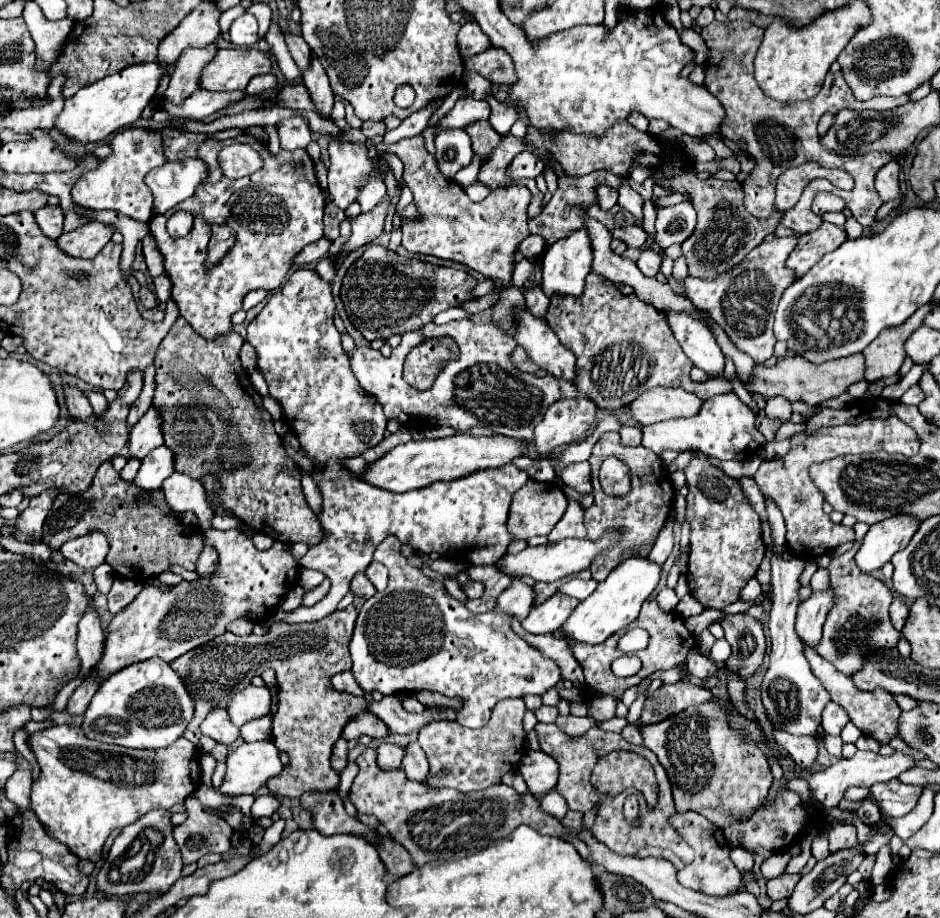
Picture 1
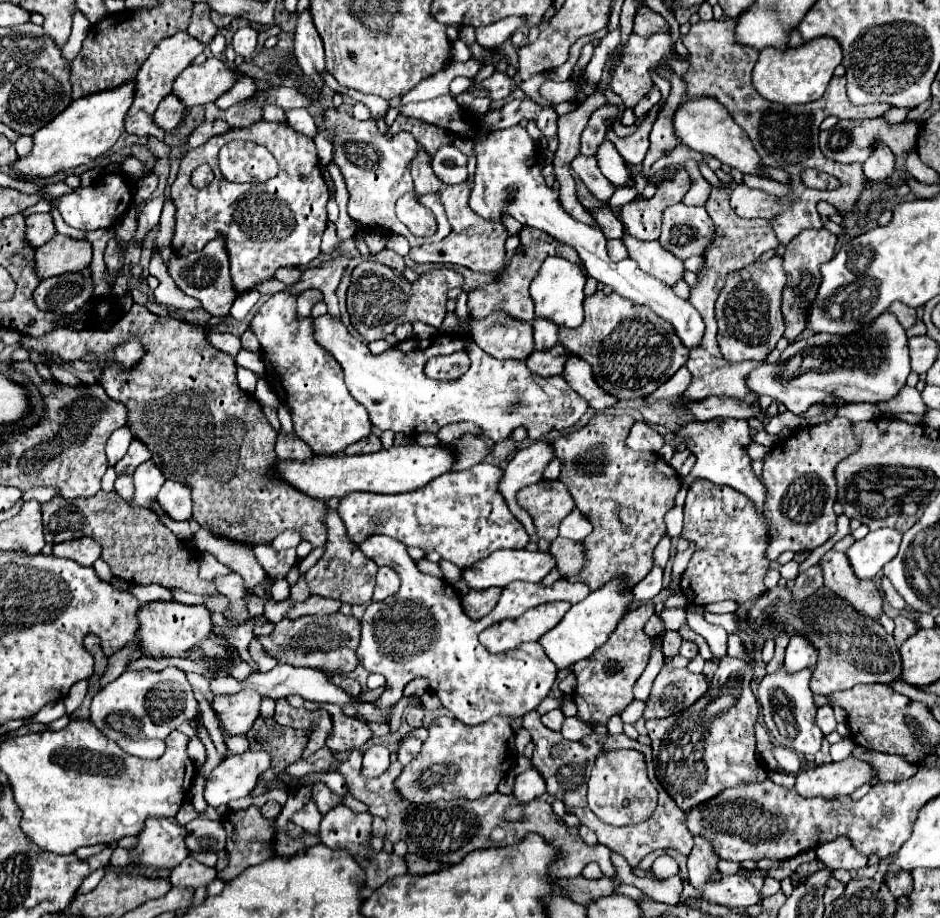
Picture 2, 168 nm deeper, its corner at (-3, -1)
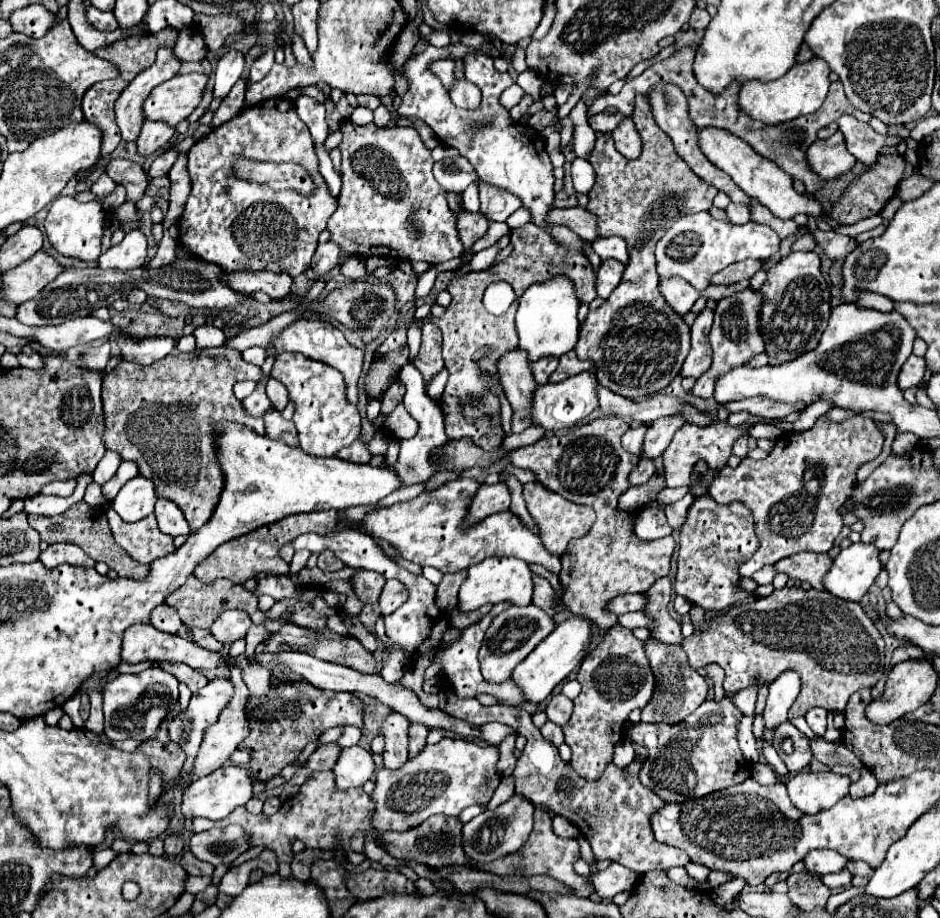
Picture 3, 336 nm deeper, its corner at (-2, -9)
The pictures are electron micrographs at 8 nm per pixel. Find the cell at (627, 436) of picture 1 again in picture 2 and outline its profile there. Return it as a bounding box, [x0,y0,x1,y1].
[627,422,664,452]

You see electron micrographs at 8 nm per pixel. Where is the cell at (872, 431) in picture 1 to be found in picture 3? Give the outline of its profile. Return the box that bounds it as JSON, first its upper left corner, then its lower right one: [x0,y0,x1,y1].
[708,416,884,576]

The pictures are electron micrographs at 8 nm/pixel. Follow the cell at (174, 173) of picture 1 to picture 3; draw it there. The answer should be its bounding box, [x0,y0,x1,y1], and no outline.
[98,230,146,270]

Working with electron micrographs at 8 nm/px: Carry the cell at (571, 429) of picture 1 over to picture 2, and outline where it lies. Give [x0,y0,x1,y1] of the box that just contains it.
[499,440,553,532]

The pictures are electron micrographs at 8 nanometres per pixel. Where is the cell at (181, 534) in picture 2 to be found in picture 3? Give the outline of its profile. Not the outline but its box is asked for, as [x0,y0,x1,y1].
[112,476,156,522]

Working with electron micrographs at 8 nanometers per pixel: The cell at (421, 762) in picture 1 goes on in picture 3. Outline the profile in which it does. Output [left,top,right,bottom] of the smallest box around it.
[382,712,408,770]

